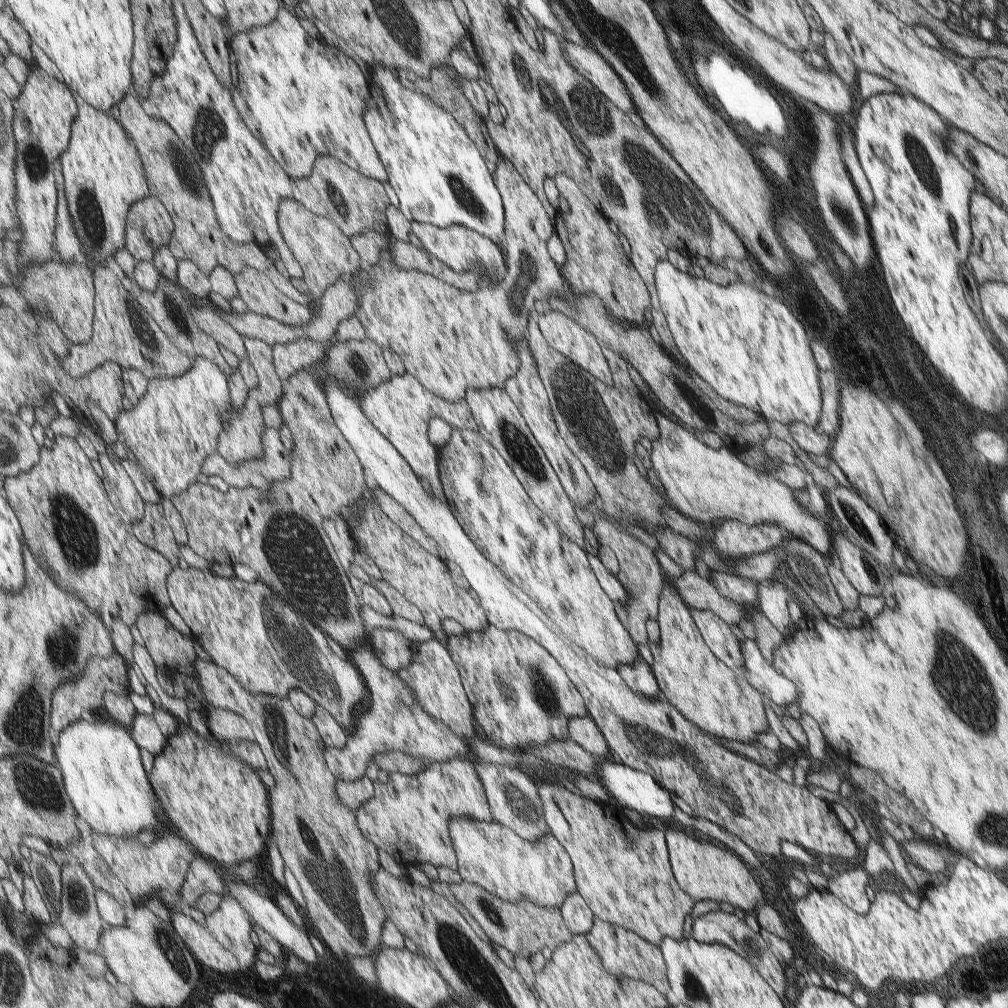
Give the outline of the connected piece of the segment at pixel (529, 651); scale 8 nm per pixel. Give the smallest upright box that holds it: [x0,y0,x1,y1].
[448,626,589,748]

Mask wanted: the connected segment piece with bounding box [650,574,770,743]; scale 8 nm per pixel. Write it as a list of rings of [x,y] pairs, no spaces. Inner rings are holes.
[[[665,574],[664,588],[658,603],[660,640],[658,647],[651,646],[652,672],[659,683],[662,696],[714,738],[726,738],[751,743],[758,734],[770,731],[759,690],[743,677],[718,660],[698,630],[690,607],[680,598],[679,590],[669,583]]]

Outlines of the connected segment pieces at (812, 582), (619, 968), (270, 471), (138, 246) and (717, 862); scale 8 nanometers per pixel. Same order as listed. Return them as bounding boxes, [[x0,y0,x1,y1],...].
[[785,536,845,618],[588,916,672,998],[203,428,294,490],[127,195,176,262],[667,828,762,914]]

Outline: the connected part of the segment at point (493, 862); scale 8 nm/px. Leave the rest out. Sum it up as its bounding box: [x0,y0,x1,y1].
[450,817,577,908]

